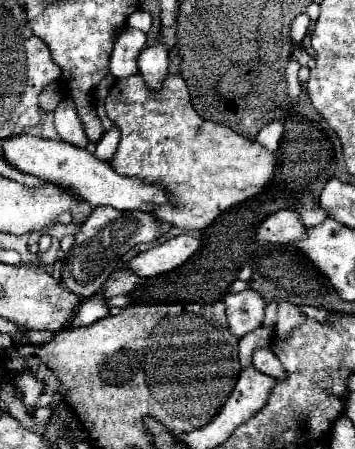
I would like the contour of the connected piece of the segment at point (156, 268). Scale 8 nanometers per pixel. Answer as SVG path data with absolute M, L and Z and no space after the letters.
M178 235L156 245L150 251L144 251L130 259L124 267L138 273L140 277L156 277L170 273L184 265L200 249L200 239L190 235Z

